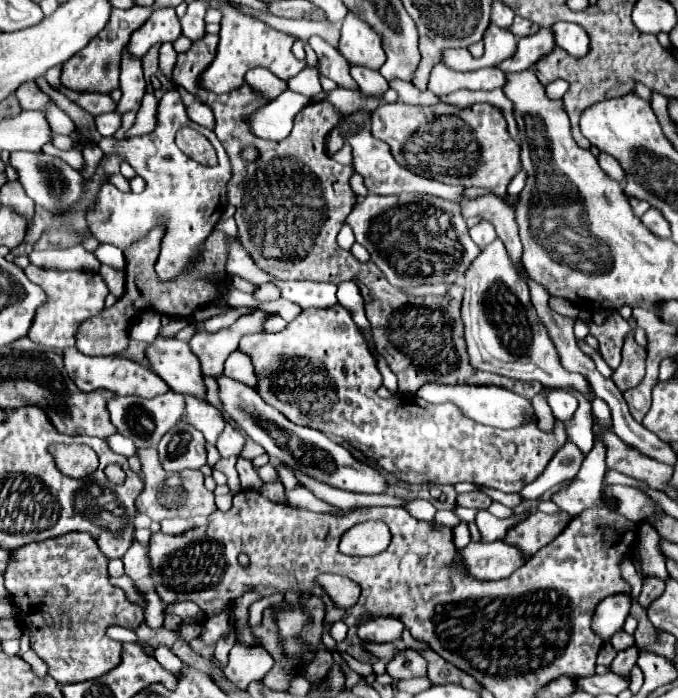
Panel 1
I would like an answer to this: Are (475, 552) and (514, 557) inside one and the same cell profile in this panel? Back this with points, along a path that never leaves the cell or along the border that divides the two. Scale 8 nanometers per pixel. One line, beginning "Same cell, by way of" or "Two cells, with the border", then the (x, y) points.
Same cell, by way of (494, 552)

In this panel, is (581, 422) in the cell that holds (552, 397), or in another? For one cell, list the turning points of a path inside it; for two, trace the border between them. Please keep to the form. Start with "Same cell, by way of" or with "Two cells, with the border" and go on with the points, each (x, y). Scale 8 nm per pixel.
Two cells, with the border (563, 389), (568, 394), (572, 394), (578, 402), (575, 415), (564, 423)

